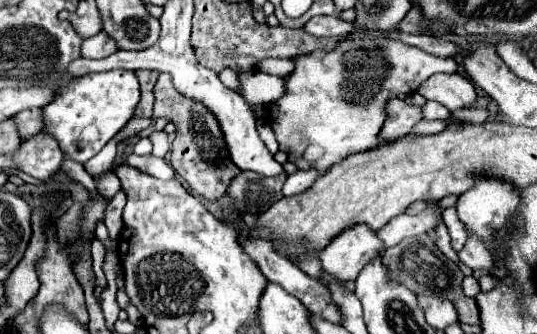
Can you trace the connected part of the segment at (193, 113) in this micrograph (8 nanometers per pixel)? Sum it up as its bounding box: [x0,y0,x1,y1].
[153,75,241,201]

